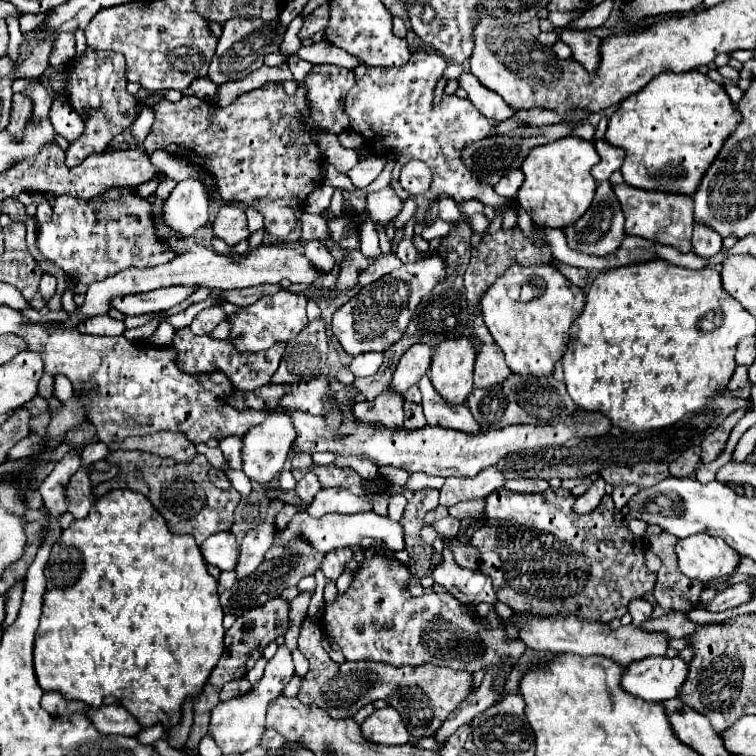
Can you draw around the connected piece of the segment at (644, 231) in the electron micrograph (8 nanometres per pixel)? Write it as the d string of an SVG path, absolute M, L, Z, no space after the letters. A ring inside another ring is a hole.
M618 184L614 192L622 204L626 224L624 230L628 236L648 238L652 242L674 246L680 252L692 250L692 224L694 224L694 198L688 194L662 194L652 190L638 190L634 186Z

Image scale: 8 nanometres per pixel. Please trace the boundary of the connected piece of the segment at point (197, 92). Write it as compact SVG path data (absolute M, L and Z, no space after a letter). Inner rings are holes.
M206 76L206 78L198 78L198 80L194 80L182 94L184 96L196 96L196 98L200 98L200 100L212 100L216 94L218 94L218 84L214 84L214 82L210 82L210 78Z

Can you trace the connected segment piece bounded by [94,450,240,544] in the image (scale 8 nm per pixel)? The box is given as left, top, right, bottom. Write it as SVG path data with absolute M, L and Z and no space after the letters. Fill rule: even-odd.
M118 450L118 452L110 452L108 462L118 464L120 472L112 480L94 488L96 498L104 496L108 490L114 490L114 488L130 488L134 492L140 492L158 508L158 512L166 518L168 528L174 534L188 532L196 538L198 544L216 532L230 530L234 522L234 508L240 500L240 492L236 492L234 488L230 488L230 492L220 490L208 480L208 470L212 466L206 460L206 456L198 454L194 462L178 464L170 458L158 458L146 452Z

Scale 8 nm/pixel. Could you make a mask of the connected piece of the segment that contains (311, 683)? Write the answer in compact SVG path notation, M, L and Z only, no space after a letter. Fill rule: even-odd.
M306 618L302 624L302 632L298 638L298 650L310 660L310 670L302 678L302 686L298 692L300 702L310 702L324 708L330 718L344 720L352 718L362 706L386 700L392 708L396 708L408 732L414 738L432 736L440 724L454 712L454 708L468 698L470 690L474 688L472 672L468 670L452 670L452 668L438 668L438 666L390 666L384 662L334 662L328 652L322 648L322 630L318 620Z

